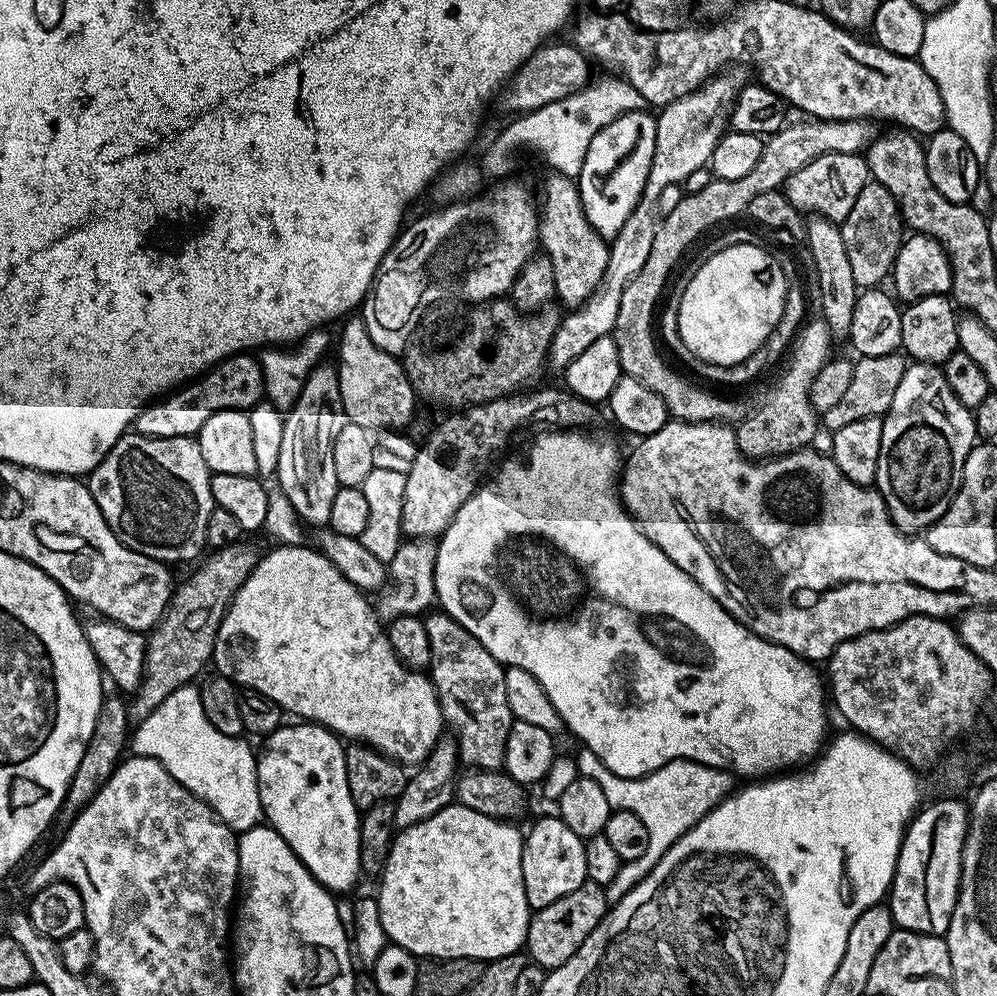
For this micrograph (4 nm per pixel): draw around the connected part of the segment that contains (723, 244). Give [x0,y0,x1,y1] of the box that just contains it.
[658,228,768,385]

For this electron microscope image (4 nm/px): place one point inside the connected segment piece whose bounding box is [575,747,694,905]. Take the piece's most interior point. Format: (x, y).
(651, 797)

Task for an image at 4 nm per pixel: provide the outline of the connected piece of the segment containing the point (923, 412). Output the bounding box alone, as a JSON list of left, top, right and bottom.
[875,362,978,533]

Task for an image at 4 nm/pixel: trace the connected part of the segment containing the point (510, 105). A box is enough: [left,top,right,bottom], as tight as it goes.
[498,42,589,114]

